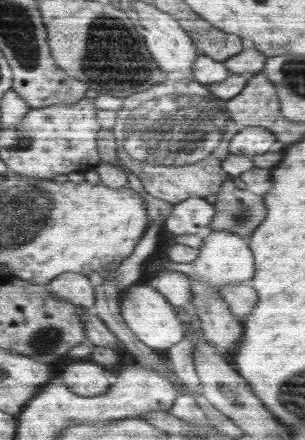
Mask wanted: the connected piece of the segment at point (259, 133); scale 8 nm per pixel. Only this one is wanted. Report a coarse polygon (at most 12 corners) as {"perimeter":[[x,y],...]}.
{"perimeter":[[243,128],[230,153],[252,157],[278,147],[265,128]]}

